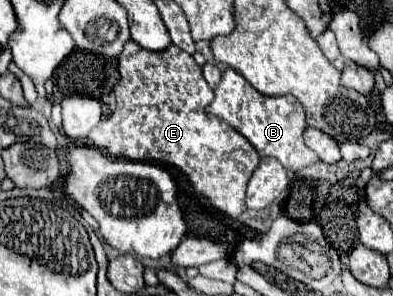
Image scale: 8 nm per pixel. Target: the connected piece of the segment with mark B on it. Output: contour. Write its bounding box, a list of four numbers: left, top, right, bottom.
[208,67,318,173]

